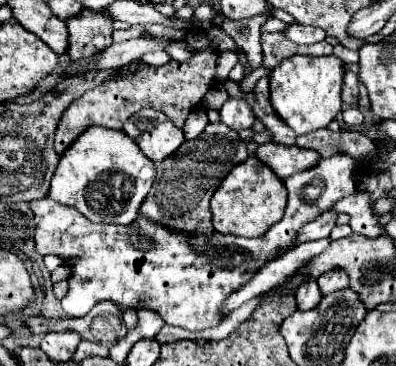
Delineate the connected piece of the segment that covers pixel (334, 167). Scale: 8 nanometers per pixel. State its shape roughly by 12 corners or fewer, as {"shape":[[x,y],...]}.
{"shape":[[354,160],[284,180],[258,238],[94,224],[46,196],[36,250],[72,266],[62,308],[154,310],[200,332],[298,230],[354,194]]}

